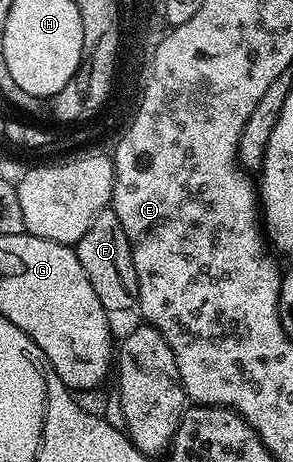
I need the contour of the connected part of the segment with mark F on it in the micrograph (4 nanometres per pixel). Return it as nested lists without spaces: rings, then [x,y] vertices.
[[[107,207],[92,219],[92,227],[84,231],[78,241],[76,252],[80,259],[80,267],[84,267],[84,275],[88,275],[88,283],[92,283],[92,291],[96,291],[96,299],[106,308],[107,314],[122,313],[125,309],[134,309],[138,304],[138,280],[136,267],[132,263],[132,251],[128,243],[128,235],[124,235],[124,227],[120,227],[120,219],[116,219],[114,210]]]

